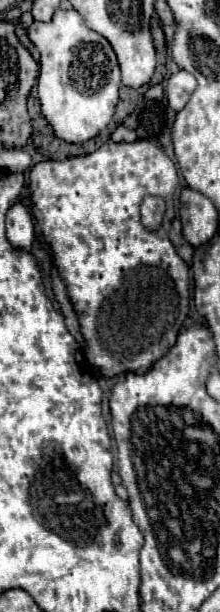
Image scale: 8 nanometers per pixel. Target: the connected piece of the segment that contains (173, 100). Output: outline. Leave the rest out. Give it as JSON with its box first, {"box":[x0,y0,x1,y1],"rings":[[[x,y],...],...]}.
{"box":[166,70,196,112],"rings":[[[184,70],[172,74],[168,78],[168,86],[166,86],[166,98],[168,98],[168,106],[178,112],[186,106],[190,94],[196,88],[196,78]]]}

